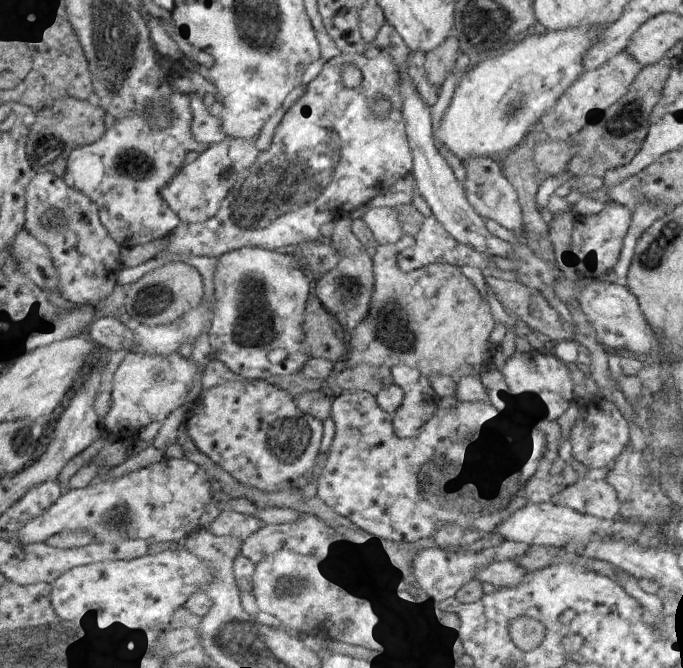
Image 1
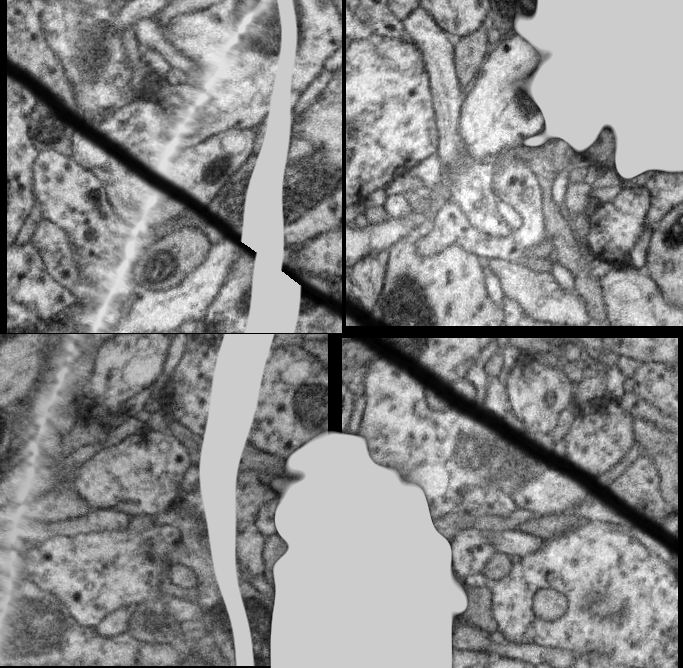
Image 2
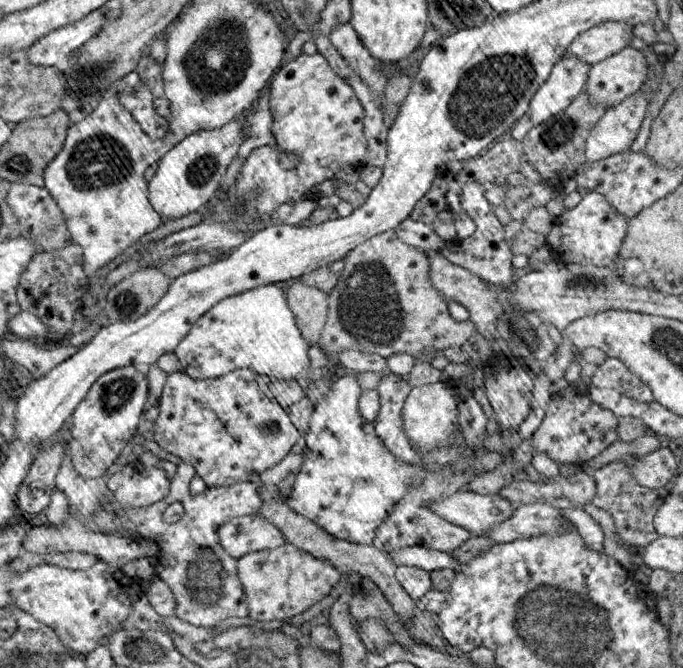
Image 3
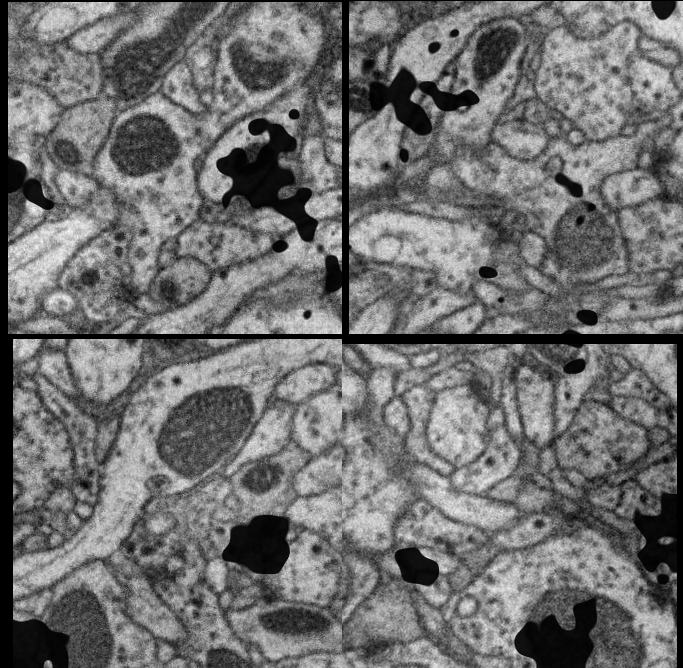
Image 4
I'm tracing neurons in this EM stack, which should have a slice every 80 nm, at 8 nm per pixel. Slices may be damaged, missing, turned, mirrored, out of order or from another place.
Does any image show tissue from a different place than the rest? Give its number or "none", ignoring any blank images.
none

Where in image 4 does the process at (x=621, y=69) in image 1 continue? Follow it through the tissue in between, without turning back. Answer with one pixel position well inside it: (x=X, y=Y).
(x=269, y=437)

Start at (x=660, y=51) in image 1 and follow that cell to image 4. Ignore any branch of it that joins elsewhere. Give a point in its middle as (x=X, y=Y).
(x=295, y=388)

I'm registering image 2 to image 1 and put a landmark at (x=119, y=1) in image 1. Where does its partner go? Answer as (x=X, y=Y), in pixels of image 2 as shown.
(x=96, y=11)

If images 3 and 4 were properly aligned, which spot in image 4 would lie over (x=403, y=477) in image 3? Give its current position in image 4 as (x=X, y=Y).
(x=427, y=482)

